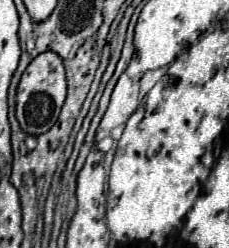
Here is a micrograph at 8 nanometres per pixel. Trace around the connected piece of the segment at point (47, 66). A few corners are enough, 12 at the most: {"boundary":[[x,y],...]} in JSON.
{"boundary":[[37,55],[17,87],[17,121],[47,133],[65,95],[63,59]]}

